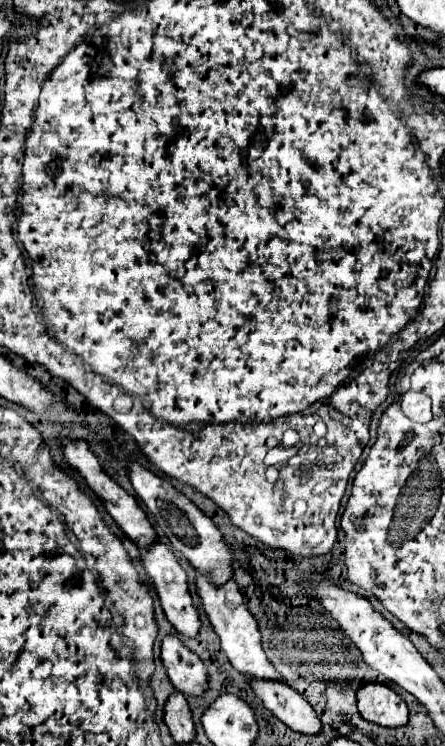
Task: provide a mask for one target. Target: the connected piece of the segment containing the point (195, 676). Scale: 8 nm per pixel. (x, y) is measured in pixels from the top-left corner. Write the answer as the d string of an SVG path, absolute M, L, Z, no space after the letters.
M167 634L161 642L161 662L169 680L177 690L187 694L201 694L207 688L207 670L197 654L193 654L177 636Z

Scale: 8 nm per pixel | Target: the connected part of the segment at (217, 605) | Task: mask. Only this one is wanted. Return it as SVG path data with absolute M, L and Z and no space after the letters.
M193 568L193 572L195 572L195 586L197 586L197 594L199 594L201 602L203 602L203 610L207 612L207 616L209 616L209 620L211 620L211 624L213 624L213 628L215 628L215 632L217 632L217 636L221 638L221 648L225 650L225 654L227 654L229 662L233 664L233 668L235 668L235 670L239 670L241 674L245 674L247 678L271 678L271 680L279 680L279 678L281 678L281 674L273 668L273 664L267 660L267 656L265 656L265 652L263 652L263 648L261 648L261 636L259 636L257 620L255 620L255 618L251 616L251 612L247 610L245 600L243 600L243 594L239 592L237 582L231 578L231 580L227 580L225 584L221 584L221 588L213 588L213 584L209 584L209 576L205 576L205 574L197 572L195 568Z

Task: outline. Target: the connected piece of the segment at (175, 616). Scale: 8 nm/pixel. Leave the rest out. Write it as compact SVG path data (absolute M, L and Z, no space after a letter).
M153 542L147 550L145 548L139 548L139 554L141 554L141 566L145 568L149 580L153 582L153 588L155 592L159 594L159 600L161 600L161 606L163 606L163 612L167 614L167 620L177 628L177 632L181 632L183 636L195 636L201 622L199 622L199 614L191 602L191 596L189 596L189 588L187 588L187 574L183 572L177 556L161 542Z

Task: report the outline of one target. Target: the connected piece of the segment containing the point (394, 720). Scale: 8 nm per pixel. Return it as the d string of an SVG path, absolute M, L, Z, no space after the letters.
M367 682L357 690L357 708L369 722L397 728L407 724L407 704L393 688L381 682Z

